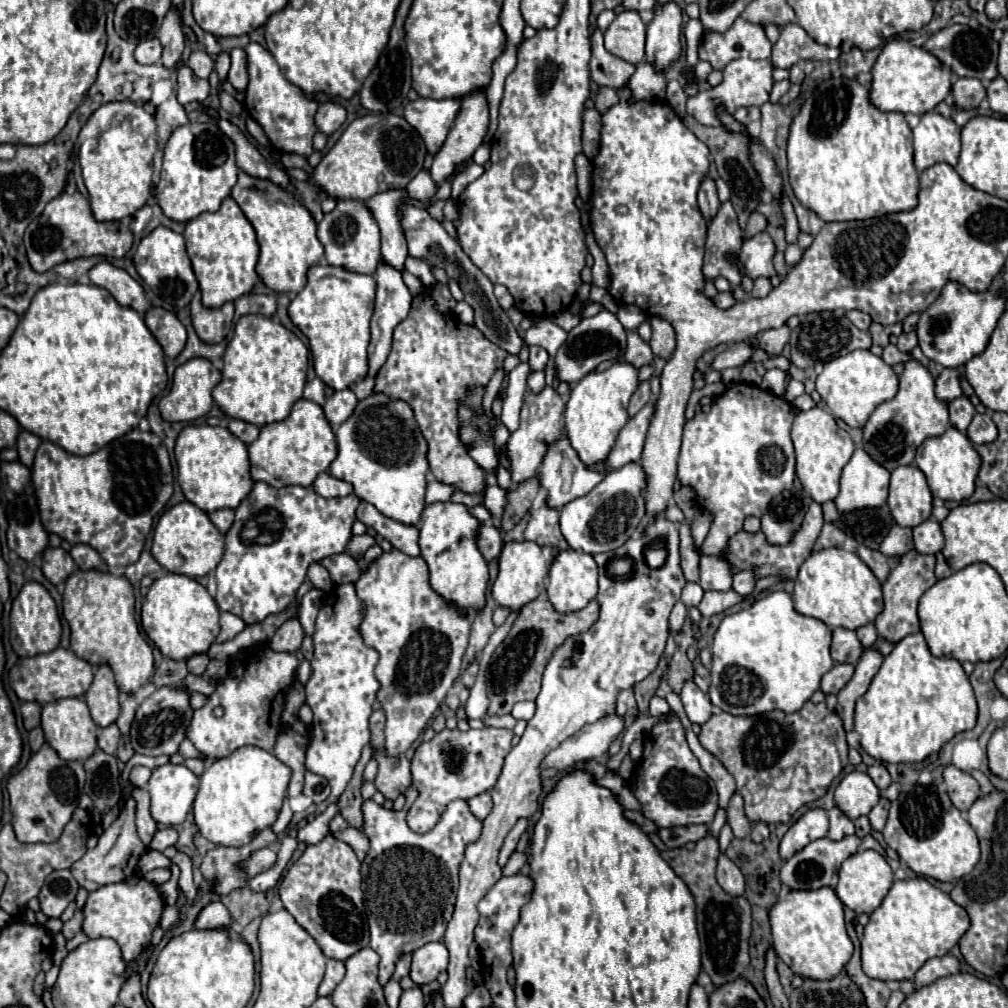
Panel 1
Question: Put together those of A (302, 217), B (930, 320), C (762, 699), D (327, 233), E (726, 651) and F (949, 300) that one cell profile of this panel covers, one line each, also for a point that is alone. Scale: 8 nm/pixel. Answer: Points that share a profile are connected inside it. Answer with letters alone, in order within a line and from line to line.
A
B F
C E
D

